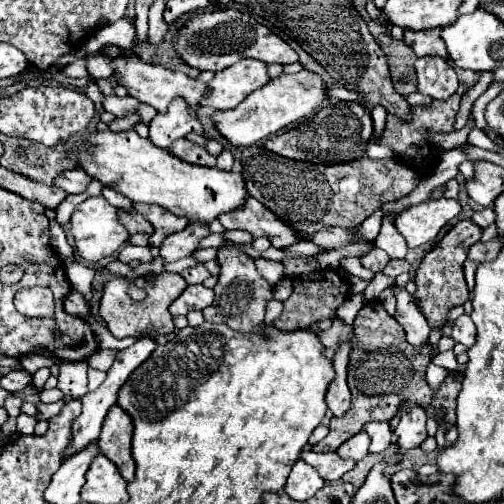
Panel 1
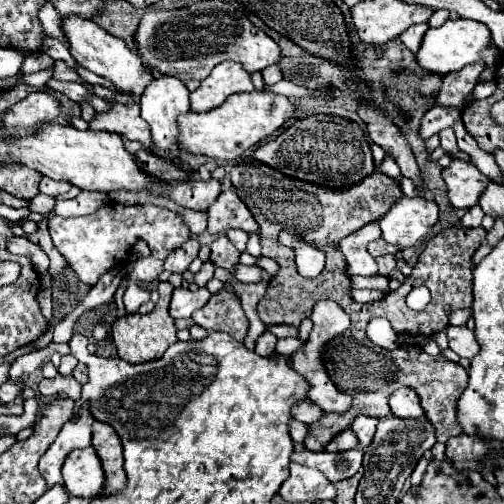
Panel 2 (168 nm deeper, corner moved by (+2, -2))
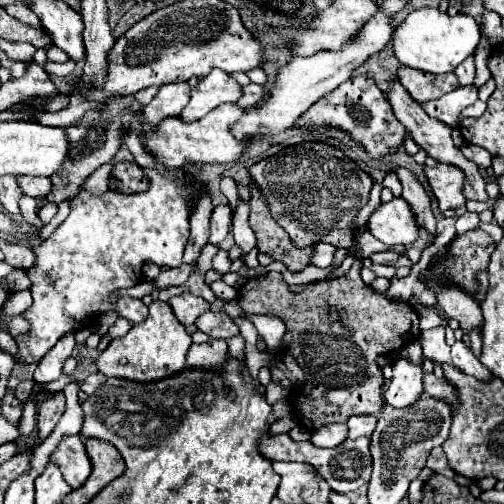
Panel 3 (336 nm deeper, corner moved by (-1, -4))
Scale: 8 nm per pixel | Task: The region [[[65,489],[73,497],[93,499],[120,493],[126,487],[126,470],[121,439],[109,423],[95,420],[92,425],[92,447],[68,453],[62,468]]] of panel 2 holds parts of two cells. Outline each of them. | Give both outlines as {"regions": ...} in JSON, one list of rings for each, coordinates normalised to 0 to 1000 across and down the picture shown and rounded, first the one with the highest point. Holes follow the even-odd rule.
{"regions":[[[[188,833],[183,843],[183,887],[208,935],[210,968],[202,984],[238,978],[250,966],[252,948],[240,871],[222,843]]],[[[185,887],[135,899],[123,929],[129,970],[145,986],[185,990],[202,984],[210,948],[200,911]]]]}

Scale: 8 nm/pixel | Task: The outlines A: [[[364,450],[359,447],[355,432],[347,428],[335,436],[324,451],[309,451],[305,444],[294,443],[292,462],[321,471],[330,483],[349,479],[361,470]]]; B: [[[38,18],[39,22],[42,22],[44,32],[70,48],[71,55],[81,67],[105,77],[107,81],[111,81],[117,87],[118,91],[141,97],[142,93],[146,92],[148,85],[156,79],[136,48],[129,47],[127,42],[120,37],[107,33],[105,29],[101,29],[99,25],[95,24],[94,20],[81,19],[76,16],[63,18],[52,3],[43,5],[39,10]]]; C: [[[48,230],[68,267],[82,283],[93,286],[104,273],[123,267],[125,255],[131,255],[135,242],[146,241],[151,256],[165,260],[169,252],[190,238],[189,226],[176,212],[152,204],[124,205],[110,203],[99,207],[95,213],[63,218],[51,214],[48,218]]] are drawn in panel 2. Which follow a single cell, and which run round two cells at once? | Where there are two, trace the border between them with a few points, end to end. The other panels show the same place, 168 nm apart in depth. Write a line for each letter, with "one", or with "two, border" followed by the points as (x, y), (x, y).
A: two, border (358, 447), (342, 451), (326, 450)
B: two, border (64, 18), (62, 20), (62, 30), (69, 41), (70, 47)
C: one

